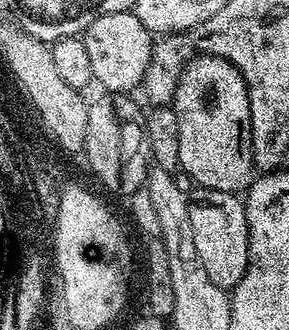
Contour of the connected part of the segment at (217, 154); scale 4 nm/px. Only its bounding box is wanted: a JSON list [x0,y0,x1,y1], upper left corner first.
[173,54,253,193]

